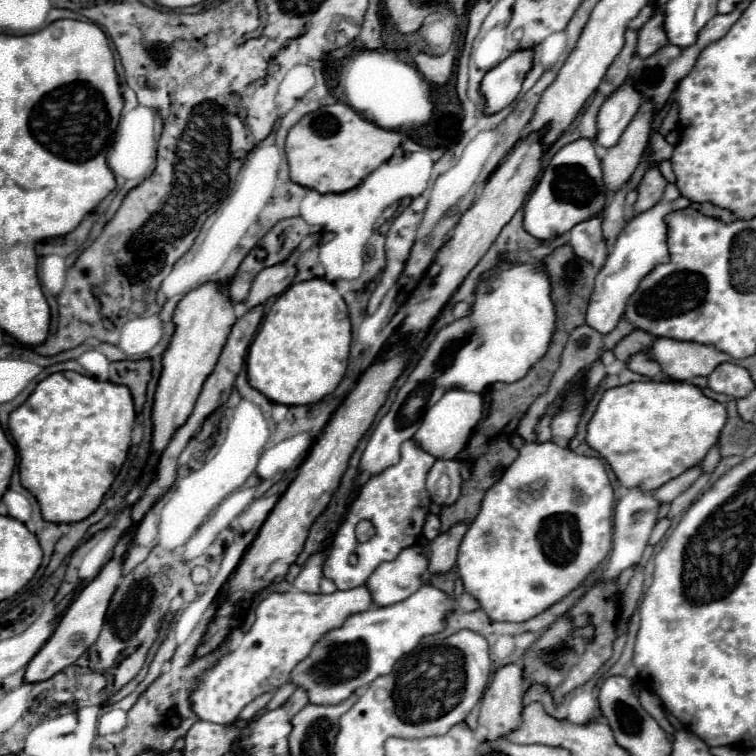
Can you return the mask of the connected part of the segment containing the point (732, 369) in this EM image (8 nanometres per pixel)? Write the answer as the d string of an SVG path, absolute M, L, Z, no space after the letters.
M733 363L719 365L707 379L709 379L707 387L711 391L725 393L725 395L729 395L733 399L745 397L755 389L755 383L747 375L747 369L743 369L739 365L733 365Z

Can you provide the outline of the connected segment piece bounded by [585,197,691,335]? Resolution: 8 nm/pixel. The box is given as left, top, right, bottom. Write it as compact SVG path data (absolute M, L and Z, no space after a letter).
M679 197L671 205L657 203L649 211L633 217L625 225L625 229L617 235L613 251L609 253L605 265L601 267L601 271L595 279L595 291L591 295L591 303L589 303L587 317L585 317L587 325L591 329L605 335L617 327L619 319L623 317L623 307L627 305L631 291L635 291L635 287L639 285L639 279L643 279L643 275L647 275L647 271L651 271L651 267L655 267L659 263L667 263L667 259L669 259L669 255L667 255L667 227L663 227L663 215L667 215L667 211L675 211L679 207L689 207L689 205L691 205L691 201L687 197Z

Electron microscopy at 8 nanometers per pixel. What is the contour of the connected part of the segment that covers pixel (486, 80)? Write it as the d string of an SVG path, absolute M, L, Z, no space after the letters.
M517 51L503 63L485 73L481 81L481 95L485 99L483 113L493 115L515 101L521 91L521 83L533 65L533 51Z

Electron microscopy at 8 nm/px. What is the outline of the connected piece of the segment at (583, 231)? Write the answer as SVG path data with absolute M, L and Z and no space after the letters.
M595 215L583 223L577 223L569 231L569 245L573 247L573 253L579 259L591 261L593 259L593 249L599 241L603 241L603 231L601 231L601 215Z

